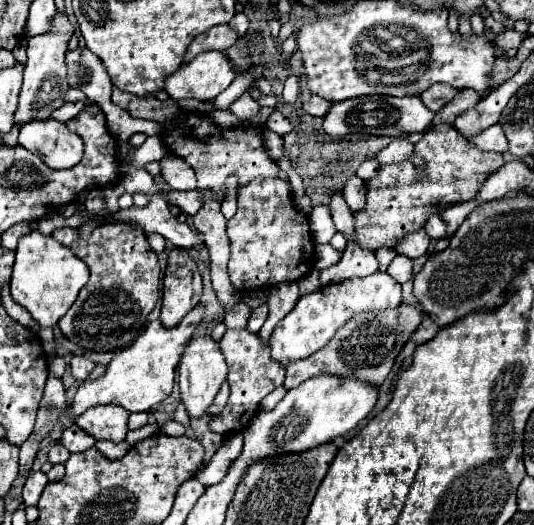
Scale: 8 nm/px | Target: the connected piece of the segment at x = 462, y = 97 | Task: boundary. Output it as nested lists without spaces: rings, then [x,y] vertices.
[[[461,89],[441,111],[437,111],[435,113],[435,117],[433,117],[433,125],[439,125],[439,123],[447,123],[447,125],[453,125],[453,121],[455,121],[455,117],[457,115],[461,115],[463,111],[467,111],[467,109],[471,109],[471,107],[475,107],[477,103],[479,103],[479,93],[477,91],[473,91],[473,89]]]

